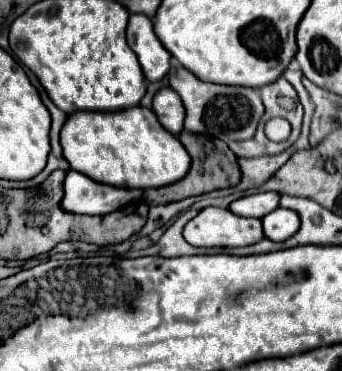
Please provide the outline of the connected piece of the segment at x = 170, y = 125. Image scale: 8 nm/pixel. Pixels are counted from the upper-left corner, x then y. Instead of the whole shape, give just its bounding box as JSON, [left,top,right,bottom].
[152,88,184,136]

